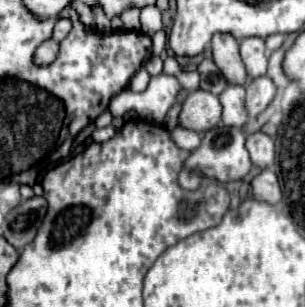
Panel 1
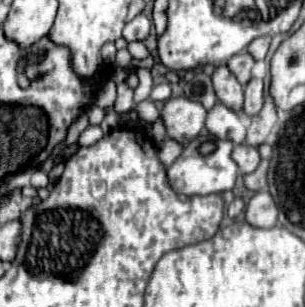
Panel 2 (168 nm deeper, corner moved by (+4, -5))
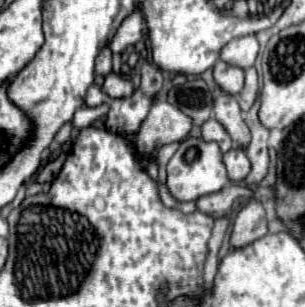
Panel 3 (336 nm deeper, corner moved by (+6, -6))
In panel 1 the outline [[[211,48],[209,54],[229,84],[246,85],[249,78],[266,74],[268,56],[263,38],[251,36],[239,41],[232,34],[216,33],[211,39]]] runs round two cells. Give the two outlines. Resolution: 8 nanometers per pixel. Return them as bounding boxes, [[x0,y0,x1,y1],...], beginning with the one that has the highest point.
[[209,33,248,84],[241,36,268,78]]

